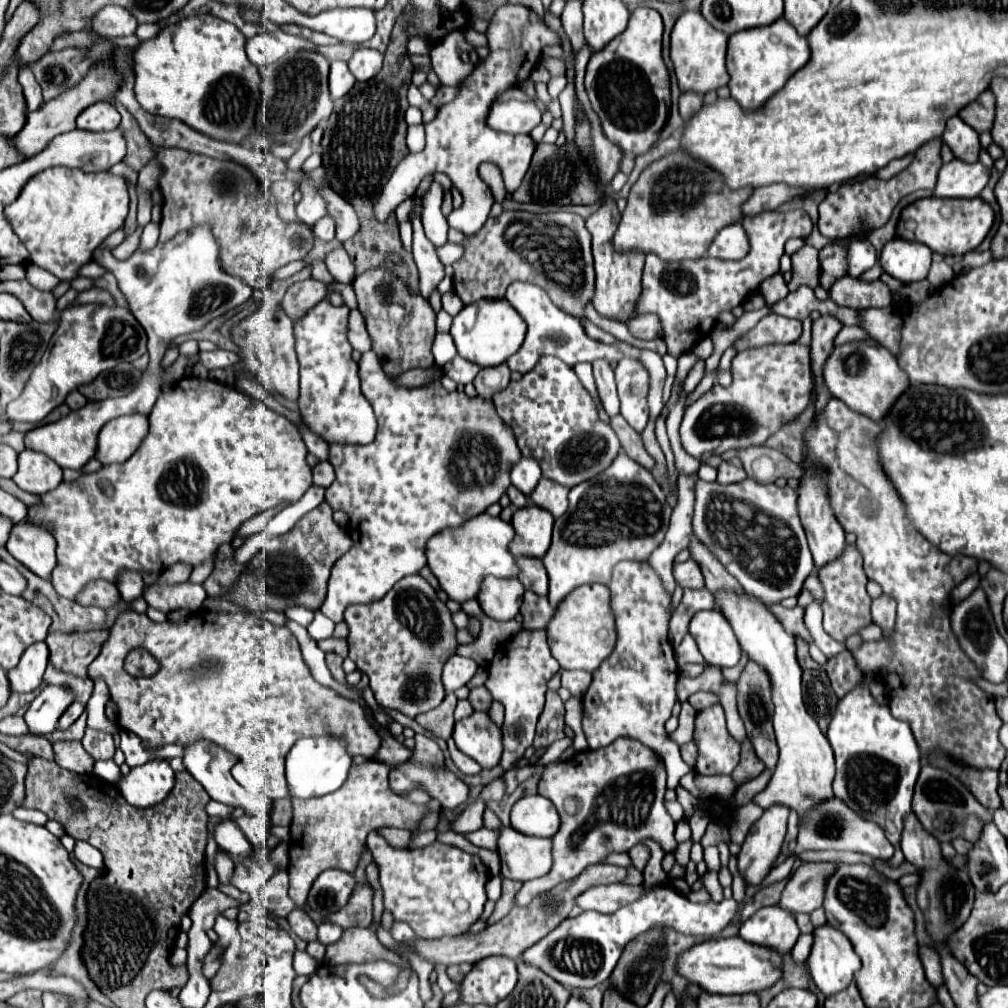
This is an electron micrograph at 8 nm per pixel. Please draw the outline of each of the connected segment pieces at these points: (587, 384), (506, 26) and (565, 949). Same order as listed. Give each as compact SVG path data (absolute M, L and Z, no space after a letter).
M582 362L574 366L574 372L578 376L578 380L582 382L582 386L588 390L588 394L592 396L592 400L596 402L596 408L600 410L600 398L598 398L598 390L594 384L594 376L592 376L592 364L590 362Z
M512 4L496 10L486 36L488 36L490 56L484 60L484 64L476 66L474 72L464 80L464 86L460 94L456 96L456 100L442 106L438 110L438 116L432 122L424 124L426 148L420 154L404 156L398 162L396 170L392 172L388 184L382 190L380 202L376 204L376 216L380 220L388 218L388 214L394 212L400 202L410 198L426 174L446 172L452 184L458 186L464 198L462 206L448 214L448 224L450 228L460 230L464 234L476 234L484 226L494 203L493 195L487 184L478 176L478 166L482 162L496 164L502 172L508 192L514 192L520 186L530 166L530 158L534 154L536 142L530 136L514 136L514 134L492 130L486 124L486 116L498 94L502 94L510 86L524 82L530 76L532 68L540 60L542 46L560 44L560 40L548 26L544 26L538 20L532 8L512 6Z
M670 884L658 886L652 890L644 890L642 896L612 914L600 912L582 912L576 918L566 918L556 930L552 930L546 938L542 938L536 946L528 948L522 954L522 960L538 966L548 976L558 980L566 988L592 988L604 984L624 946L640 934L646 934L652 928L672 928L686 936L714 936L720 934L736 914L738 904L734 898L722 902L690 902L684 894L680 894Z

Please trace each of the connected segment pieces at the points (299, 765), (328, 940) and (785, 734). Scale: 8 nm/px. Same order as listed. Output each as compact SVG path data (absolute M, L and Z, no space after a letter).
M332 734L300 738L286 756L286 780L288 780L290 796L314 798L336 792L346 782L350 766L352 766L352 756L348 752L346 738Z
M324 922L318 926L318 942L322 942L324 946L336 944L342 938L342 932L344 930L340 930L340 926L336 926L332 922Z
M718 590L715 601L722 614L730 623L742 650L748 654L752 662L766 670L770 678L772 702L774 702L774 734L780 748L780 758L776 770L768 782L768 786L758 792L752 802L768 808L774 804L786 804L802 814L812 806L812 802L820 802L820 798L832 796L832 780L834 780L834 752L830 748L828 738L818 728L818 722L808 714L802 698L802 670L796 660L796 642L794 636L786 632L782 622L770 612L760 598L752 594L736 594L728 590Z

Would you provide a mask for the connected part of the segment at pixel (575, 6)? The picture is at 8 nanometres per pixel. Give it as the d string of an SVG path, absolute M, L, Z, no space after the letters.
M568 2L562 12L562 28L574 52L580 52L586 44L582 34L582 2Z

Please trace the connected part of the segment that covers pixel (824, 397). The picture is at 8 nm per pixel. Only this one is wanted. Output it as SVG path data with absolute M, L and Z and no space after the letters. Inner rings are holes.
M824 314L818 320L814 320L814 324L812 324L810 358L812 358L812 372L814 372L816 390L818 390L816 410L820 410L820 406L824 406L824 402L828 402L828 398L830 398L830 394L826 392L826 388L822 384L822 364L824 364L824 358L828 358L828 354L832 352L834 338L842 330L842 326L844 324L832 314Z

